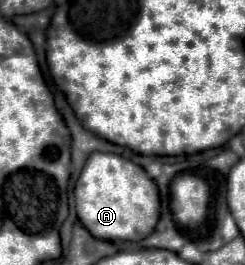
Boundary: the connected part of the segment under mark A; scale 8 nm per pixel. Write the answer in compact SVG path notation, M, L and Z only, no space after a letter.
M93 152L75 184L75 208L81 224L101 240L143 240L159 220L159 192L145 170L117 154Z

